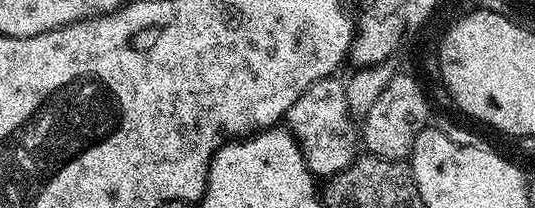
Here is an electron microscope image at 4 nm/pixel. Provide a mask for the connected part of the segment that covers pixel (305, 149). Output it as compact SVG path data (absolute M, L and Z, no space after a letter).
M327 78L312 82L312 86L308 86L296 102L292 102L286 111L284 124L298 141L306 168L315 177L332 177L360 155L360 128L348 110L346 89L341 79Z

